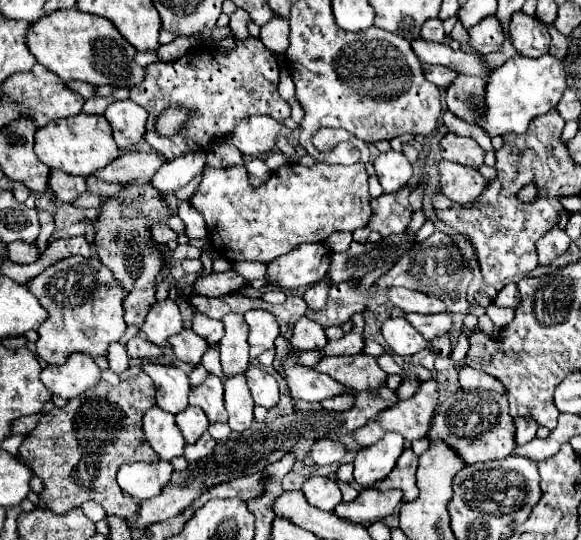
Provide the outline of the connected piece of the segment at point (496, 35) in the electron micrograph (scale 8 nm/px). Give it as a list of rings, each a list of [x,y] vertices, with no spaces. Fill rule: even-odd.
[[[486,17],[484,21],[480,21],[472,29],[468,29],[468,35],[470,35],[470,45],[480,55],[500,51],[502,41],[504,41],[504,33],[502,33],[502,27],[496,17]]]

